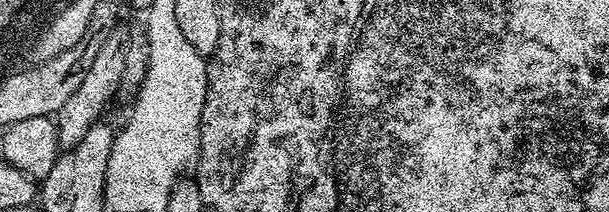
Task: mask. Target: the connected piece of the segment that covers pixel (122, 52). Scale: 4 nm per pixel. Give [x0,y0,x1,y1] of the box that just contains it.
[55,27,130,150]

